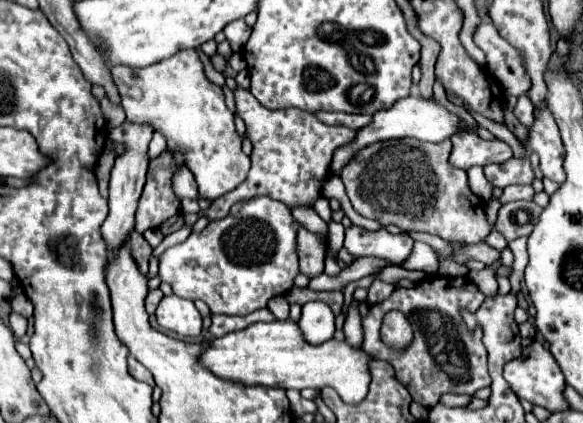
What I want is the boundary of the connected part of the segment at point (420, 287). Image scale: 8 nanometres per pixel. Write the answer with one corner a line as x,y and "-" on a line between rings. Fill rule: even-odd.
428,277
420,283
416,283
410,289
394,289
394,293
376,305
370,305
368,315
362,319
362,329
364,329
364,351
372,353
376,359
384,359
388,361
394,369
396,369
396,377
398,381
410,391
412,399
424,407
434,407
442,395
446,393
468,394
474,395
476,391
488,387
492,383
490,375
488,375
488,352
484,343
482,343
482,329
478,327
474,333
468,333
462,317
460,317
460,309
466,307
470,311
478,311
478,307
482,305
482,301
486,299
486,295
466,277
-
388,311
402,311
408,321
412,323
412,331
414,331
414,339
406,349
392,349
388,345
384,345
384,341
380,339
380,327
382,327
382,319

